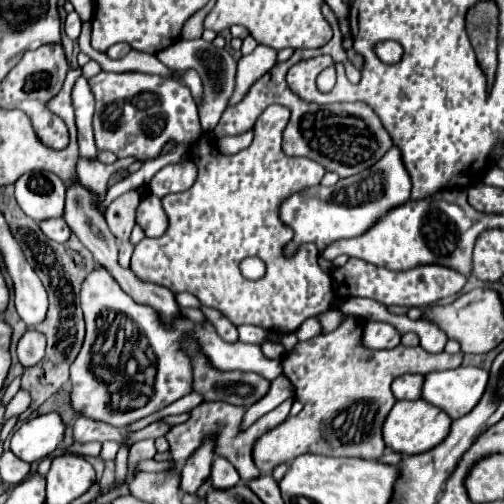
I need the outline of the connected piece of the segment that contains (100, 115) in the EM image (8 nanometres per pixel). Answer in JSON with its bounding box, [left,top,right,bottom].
[88,72,200,160]

